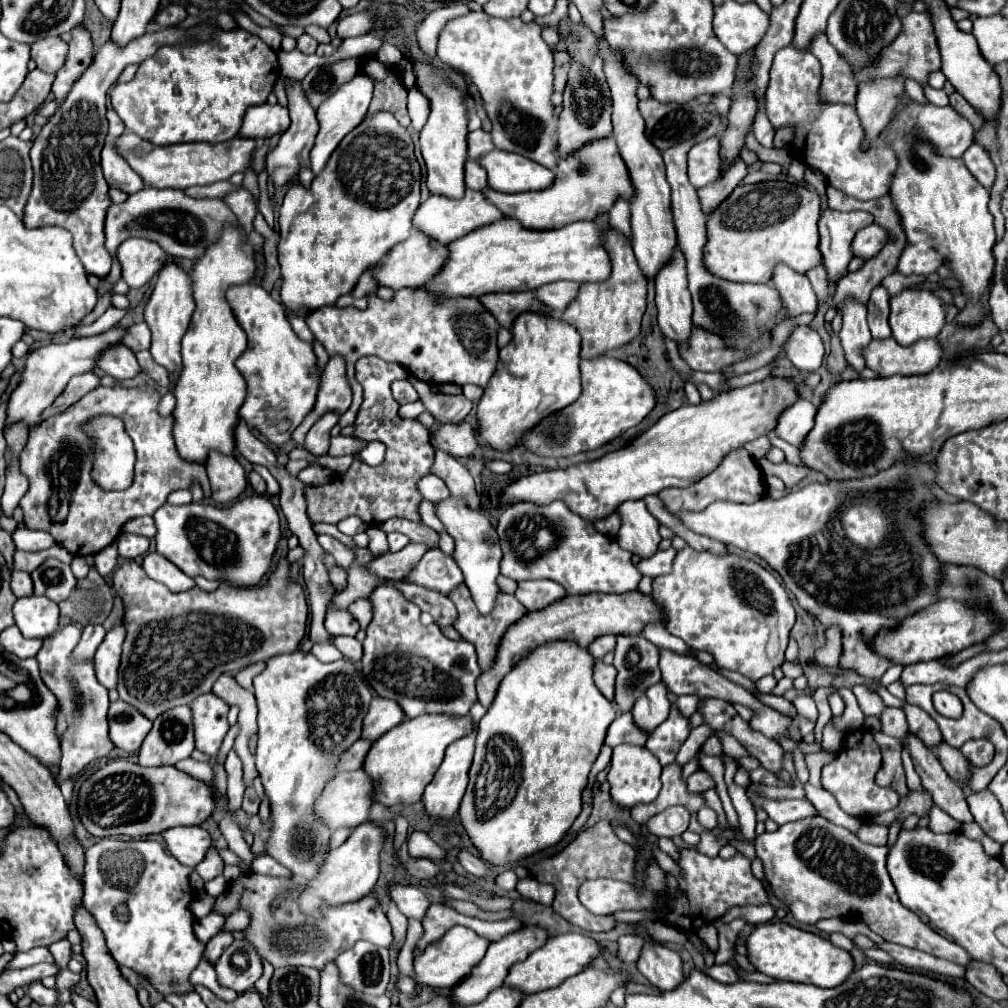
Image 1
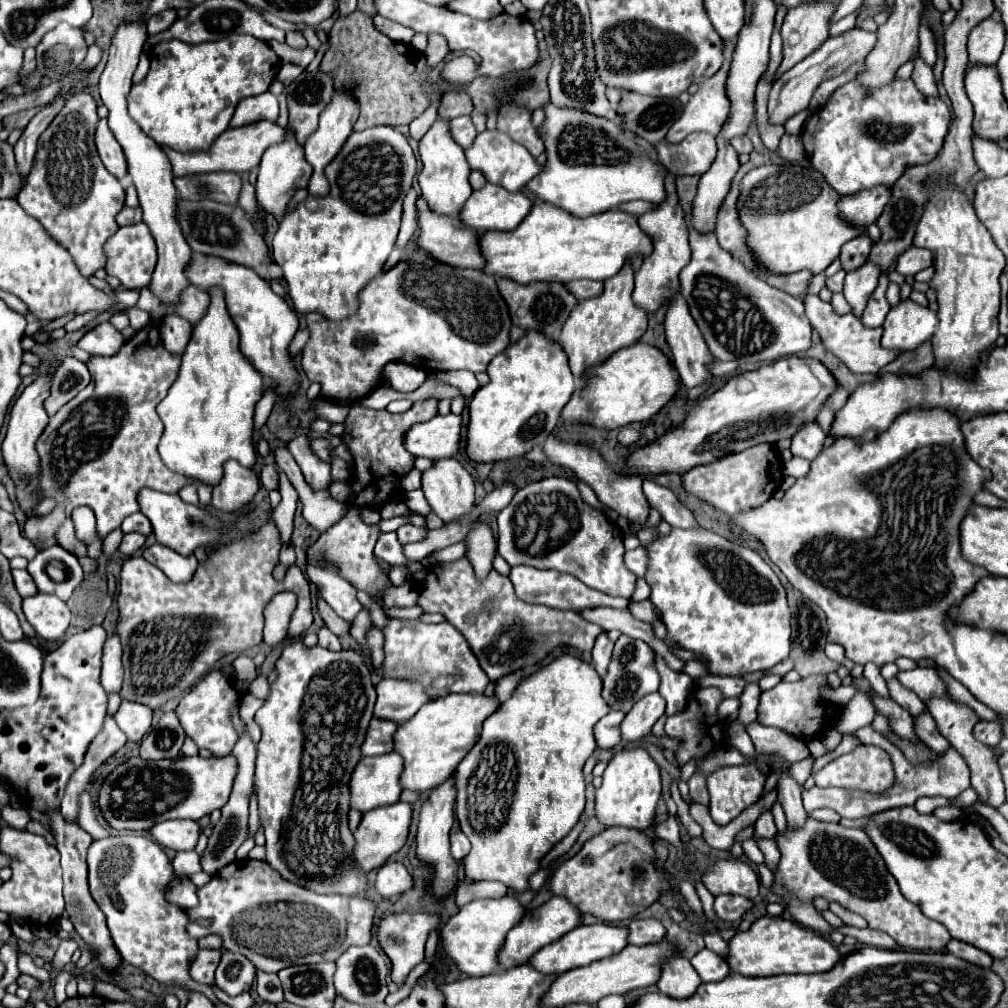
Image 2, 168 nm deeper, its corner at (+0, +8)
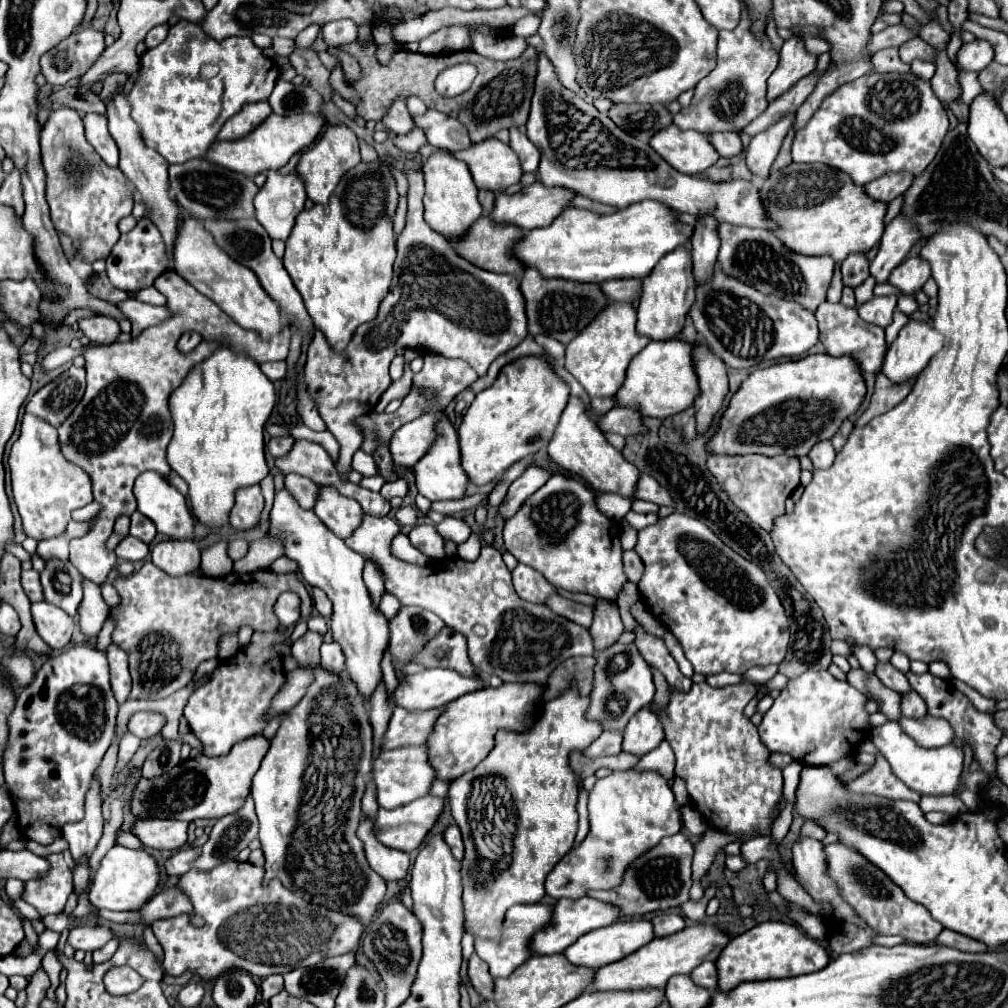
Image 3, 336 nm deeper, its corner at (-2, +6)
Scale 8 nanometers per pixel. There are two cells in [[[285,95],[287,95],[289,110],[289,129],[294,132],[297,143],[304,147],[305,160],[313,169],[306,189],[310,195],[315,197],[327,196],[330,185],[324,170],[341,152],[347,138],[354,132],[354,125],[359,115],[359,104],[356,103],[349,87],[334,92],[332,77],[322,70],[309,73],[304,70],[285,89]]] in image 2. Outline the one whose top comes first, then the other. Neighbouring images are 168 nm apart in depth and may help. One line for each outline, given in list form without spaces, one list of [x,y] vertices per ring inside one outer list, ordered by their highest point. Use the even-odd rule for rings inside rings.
[[[304,70],[285,89],[289,110],[288,126],[301,147],[318,128],[319,116],[331,103],[333,94],[332,77],[322,70],[309,73]]]
[[[349,87],[334,92],[331,103],[319,116],[318,128],[308,136],[304,145],[305,160],[310,163],[313,174],[307,186],[307,191],[315,197],[327,196],[330,185],[324,174],[325,168],[341,152],[347,138],[354,132],[354,125],[359,115],[359,104],[356,103]]]

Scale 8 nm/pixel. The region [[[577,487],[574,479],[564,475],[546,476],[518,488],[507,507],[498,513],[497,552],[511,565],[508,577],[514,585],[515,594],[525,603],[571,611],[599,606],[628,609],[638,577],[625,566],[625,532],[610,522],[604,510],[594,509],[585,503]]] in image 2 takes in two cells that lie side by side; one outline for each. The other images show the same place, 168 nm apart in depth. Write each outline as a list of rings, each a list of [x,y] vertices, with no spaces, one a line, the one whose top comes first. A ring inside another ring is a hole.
[[[546,476],[540,481],[518,488],[507,507],[498,513],[497,552],[511,567],[528,565],[537,569],[556,570],[572,575],[586,587],[602,591],[604,594],[631,598],[638,577],[625,566],[624,530],[610,522],[604,510],[597,510],[585,503],[577,489],[577,482],[564,476]]]
[[[516,565],[511,568],[509,579],[514,585],[515,594],[525,603],[546,605],[552,609],[582,611],[583,608],[591,607],[611,607],[614,609],[628,609],[630,598],[615,597],[604,594],[602,591],[590,589],[584,583],[580,583],[579,579],[561,573],[556,570],[537,569],[528,565]]]

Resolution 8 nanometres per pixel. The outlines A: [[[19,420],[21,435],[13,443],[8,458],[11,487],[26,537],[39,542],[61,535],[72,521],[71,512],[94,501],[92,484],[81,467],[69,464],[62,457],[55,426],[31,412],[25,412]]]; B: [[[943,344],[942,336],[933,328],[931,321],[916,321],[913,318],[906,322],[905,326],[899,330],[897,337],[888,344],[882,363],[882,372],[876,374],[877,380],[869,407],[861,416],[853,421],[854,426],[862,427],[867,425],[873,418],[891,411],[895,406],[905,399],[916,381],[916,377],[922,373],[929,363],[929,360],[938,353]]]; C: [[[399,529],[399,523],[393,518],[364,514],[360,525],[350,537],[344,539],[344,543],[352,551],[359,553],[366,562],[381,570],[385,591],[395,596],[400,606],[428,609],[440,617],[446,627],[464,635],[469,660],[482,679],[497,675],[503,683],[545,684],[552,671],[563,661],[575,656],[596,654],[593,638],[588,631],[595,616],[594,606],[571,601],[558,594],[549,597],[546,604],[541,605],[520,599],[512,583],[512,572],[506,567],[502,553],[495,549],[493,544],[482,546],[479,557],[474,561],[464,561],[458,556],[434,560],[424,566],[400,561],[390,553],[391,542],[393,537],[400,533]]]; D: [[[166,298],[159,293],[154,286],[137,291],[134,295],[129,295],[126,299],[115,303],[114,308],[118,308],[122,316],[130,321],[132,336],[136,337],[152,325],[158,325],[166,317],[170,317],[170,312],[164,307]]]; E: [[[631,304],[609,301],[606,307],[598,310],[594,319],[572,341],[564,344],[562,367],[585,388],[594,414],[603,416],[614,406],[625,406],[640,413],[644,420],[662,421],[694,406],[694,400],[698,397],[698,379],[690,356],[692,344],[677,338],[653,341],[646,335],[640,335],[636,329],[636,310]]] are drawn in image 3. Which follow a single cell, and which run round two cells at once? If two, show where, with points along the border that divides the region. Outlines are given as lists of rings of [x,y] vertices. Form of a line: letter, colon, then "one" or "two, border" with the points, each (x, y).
A: one
B: two, border (882, 372), (895, 382), (915, 378)
C: two, border (546, 603), (554, 612), (573, 620), (587, 630)
D: two, border (132, 295), (142, 302), (163, 306)
E: two, border (650, 340), (630, 359), (625, 370), (624, 381), (614, 394), (615, 405)

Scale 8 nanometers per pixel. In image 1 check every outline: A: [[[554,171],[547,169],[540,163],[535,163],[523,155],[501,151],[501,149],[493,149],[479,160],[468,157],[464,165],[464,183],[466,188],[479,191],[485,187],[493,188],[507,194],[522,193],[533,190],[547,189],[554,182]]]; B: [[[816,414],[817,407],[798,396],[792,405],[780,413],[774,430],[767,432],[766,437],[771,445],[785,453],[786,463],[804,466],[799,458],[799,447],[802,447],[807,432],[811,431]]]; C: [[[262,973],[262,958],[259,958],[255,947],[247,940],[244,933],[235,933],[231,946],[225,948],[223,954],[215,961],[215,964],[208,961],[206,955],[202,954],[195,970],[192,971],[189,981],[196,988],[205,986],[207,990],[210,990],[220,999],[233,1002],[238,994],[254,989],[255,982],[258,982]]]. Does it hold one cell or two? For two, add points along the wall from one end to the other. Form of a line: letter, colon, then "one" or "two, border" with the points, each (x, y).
A: two, border (478, 160), (486, 171), (488, 185)
B: two, border (774, 429), (781, 438), (798, 448)
C: two, border (214, 964), (217, 979), (237, 994)

